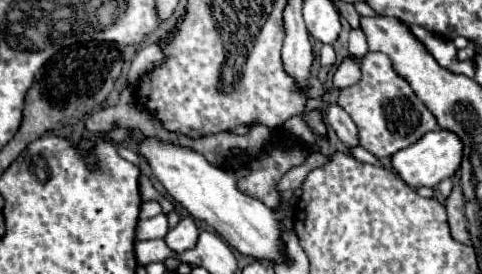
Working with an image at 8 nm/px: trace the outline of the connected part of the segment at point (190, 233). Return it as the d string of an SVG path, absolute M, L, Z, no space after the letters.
M185 216L185 218L179 220L179 224L177 224L175 228L171 228L171 230L167 232L165 244L167 244L173 252L181 254L181 252L185 252L185 250L189 250L189 248L195 246L197 236L199 236L199 230L197 230L193 218L191 218L191 216Z

